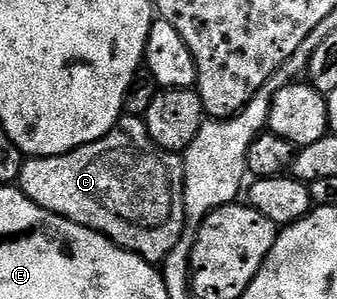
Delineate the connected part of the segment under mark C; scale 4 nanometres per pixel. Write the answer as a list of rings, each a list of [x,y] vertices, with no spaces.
[[[125,115],[117,120],[117,124],[110,129],[102,139],[94,143],[83,145],[79,149],[69,151],[65,155],[35,155],[26,158],[21,165],[21,178],[19,180],[21,191],[30,199],[35,201],[43,209],[55,213],[59,217],[67,217],[67,221],[75,221],[75,225],[83,225],[92,231],[98,231],[106,235],[115,245],[119,245],[125,251],[134,251],[141,259],[154,265],[160,264],[175,249],[175,245],[181,239],[187,226],[185,222],[185,161],[180,154],[172,151],[162,151],[154,139],[149,136],[149,130],[144,118],[135,115]]]

